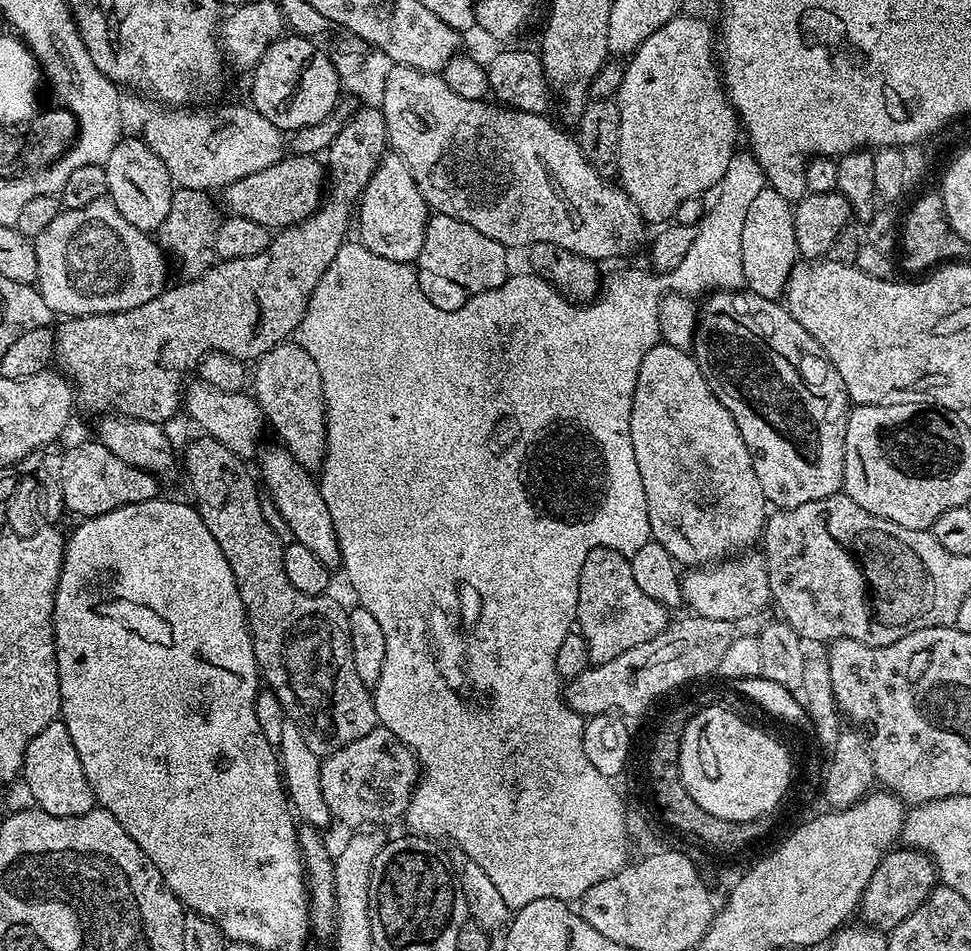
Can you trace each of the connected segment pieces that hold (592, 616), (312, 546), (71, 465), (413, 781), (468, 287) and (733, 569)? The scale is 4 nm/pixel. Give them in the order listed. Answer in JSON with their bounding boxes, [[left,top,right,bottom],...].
[[575,548,669,665],[259,446,340,570],[60,438,158,518],[320,726,418,830],[418,214,509,294],[682,550,772,620]]

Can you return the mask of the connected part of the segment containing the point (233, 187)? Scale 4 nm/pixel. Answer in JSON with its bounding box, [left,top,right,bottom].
[222,154,326,230]

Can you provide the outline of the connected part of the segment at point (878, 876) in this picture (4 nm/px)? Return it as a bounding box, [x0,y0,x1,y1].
[858,846,938,930]

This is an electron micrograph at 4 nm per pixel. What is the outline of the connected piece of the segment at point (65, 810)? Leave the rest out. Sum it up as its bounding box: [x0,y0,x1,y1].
[22,719,97,818]

